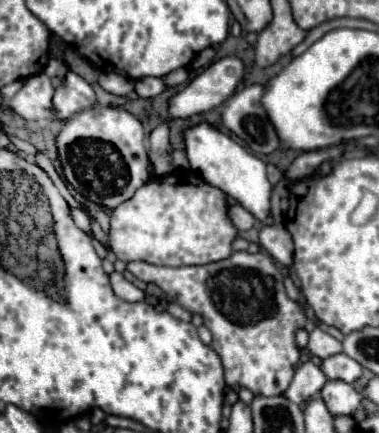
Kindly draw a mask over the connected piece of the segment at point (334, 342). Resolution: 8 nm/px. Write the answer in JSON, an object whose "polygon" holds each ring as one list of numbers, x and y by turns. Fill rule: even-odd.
{"polygon":[[314,329,310,333,310,341,308,341,308,351,320,359,326,359,330,355,336,355,342,351,342,343,338,339,334,339,332,335,324,333,322,329]]}

